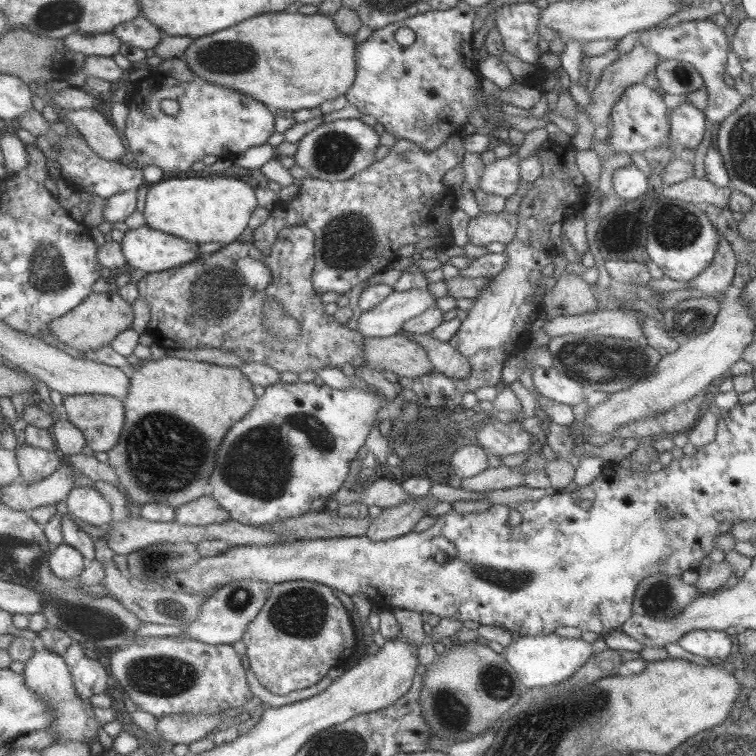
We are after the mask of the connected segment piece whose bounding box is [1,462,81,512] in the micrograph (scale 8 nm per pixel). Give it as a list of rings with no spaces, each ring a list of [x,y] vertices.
[[[64,462],[51,476],[41,482],[29,484],[22,476],[11,484],[2,487],[2,502],[15,510],[31,511],[37,506],[57,504],[67,500],[75,484],[71,479],[70,470],[77,476],[81,475],[74,466]]]

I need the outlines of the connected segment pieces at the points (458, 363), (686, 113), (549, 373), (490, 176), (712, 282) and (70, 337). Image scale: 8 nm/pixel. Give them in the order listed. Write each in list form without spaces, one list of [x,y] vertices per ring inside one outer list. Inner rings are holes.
[[[413,334],[409,338],[425,350],[427,359],[437,373],[455,380],[469,376],[469,370],[471,370],[469,363],[450,346],[449,342],[441,342],[427,335]]]
[[[681,102],[668,112],[670,126],[669,145],[672,148],[694,149],[701,142],[703,132],[708,125],[704,112],[691,106],[689,102]]]
[[[552,367],[535,368],[531,374],[535,391],[555,402],[575,407],[586,398],[586,392],[575,382]]]
[[[514,149],[506,157],[499,157],[484,166],[478,188],[483,192],[508,198],[517,190],[519,176],[519,158]]]
[[[714,227],[713,232],[719,233],[713,260],[697,276],[687,281],[687,288],[700,290],[706,296],[725,292],[731,286],[736,260],[731,245],[725,235]]]
[[[108,290],[103,293],[91,293],[72,313],[53,320],[51,334],[61,343],[85,354],[87,351],[99,351],[112,345],[119,334],[131,328],[133,318],[133,306],[123,300],[117,292]]]

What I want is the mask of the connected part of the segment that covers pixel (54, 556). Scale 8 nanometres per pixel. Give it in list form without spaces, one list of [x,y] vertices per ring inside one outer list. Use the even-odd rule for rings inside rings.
[[[65,542],[53,548],[49,557],[50,566],[59,578],[76,580],[84,573],[88,562],[85,555]]]

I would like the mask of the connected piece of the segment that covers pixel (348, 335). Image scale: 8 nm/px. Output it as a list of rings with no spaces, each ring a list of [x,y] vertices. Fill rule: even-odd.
[[[288,229],[281,233],[280,244],[272,254],[264,254],[254,244],[235,241],[221,246],[214,253],[201,253],[188,265],[176,266],[175,269],[146,274],[137,283],[140,298],[150,305],[150,321],[146,333],[154,343],[165,350],[187,350],[192,352],[200,348],[216,348],[237,355],[243,363],[257,363],[271,366],[279,373],[290,372],[297,375],[309,371],[321,371],[327,368],[343,368],[349,363],[352,367],[365,364],[363,361],[365,342],[356,330],[349,330],[339,323],[334,316],[325,312],[321,302],[321,293],[314,286],[314,268],[316,267],[316,234],[308,229]],[[250,257],[263,261],[273,272],[274,280],[263,290],[256,291],[246,284],[245,277],[238,269],[238,262]],[[277,297],[285,307],[285,312],[299,320],[301,337],[299,339],[277,339],[265,325],[265,301]]]

